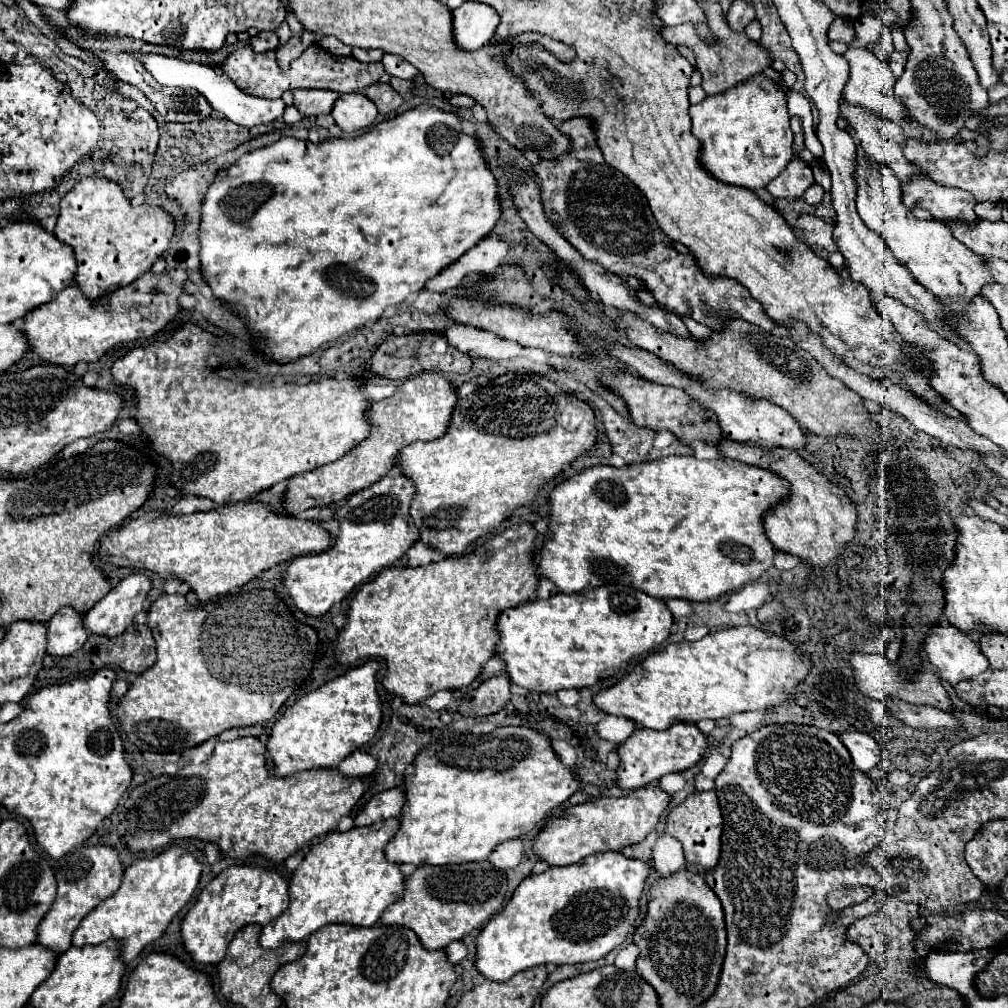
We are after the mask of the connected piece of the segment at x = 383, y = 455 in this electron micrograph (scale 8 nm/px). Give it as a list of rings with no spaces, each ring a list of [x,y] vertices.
[[[426,371],[426,375],[416,375],[414,379],[404,381],[392,397],[382,399],[370,407],[374,431],[370,433],[368,439],[364,439],[358,447],[354,447],[338,461],[326,463],[314,471],[296,475],[288,481],[286,511],[290,515],[300,515],[310,507],[342,501],[354,495],[356,491],[374,485],[392,467],[398,465],[402,447],[414,441],[432,441],[446,435],[446,427],[450,427],[450,415],[456,403],[458,403],[456,385],[438,373]]]

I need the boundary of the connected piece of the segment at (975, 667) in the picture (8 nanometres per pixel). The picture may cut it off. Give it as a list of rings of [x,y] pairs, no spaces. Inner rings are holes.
[[[952,625],[932,627],[924,639],[924,651],[930,663],[942,671],[942,679],[952,685],[988,669],[988,659],[978,643]]]

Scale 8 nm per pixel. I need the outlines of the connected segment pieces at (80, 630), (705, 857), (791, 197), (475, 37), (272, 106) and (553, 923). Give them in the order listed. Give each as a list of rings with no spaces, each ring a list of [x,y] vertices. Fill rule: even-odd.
[[[62,607],[48,621],[48,653],[50,655],[72,655],[88,639],[88,631],[82,621],[82,613],[72,607]]]
[[[696,791],[682,805],[674,807],[666,821],[666,835],[674,837],[682,843],[686,861],[696,865],[704,873],[712,871],[712,867],[718,865],[720,849],[722,849],[722,843],[720,843],[722,815],[720,815],[720,805],[718,805],[716,793],[714,791],[702,791],[702,793]]]
[[[792,159],[786,165],[786,171],[782,171],[776,179],[766,185],[768,193],[776,199],[788,199],[788,201],[798,201],[804,197],[804,193],[814,185],[814,175],[808,163],[802,159]]]
[[[464,1],[458,9],[452,11],[454,17],[454,39],[460,49],[476,51],[484,47],[500,23],[498,11],[486,3]]]
[[[132,51],[130,53],[134,59],[138,59],[142,63],[142,67],[162,85],[168,87],[178,87],[178,89],[194,89],[200,95],[204,95],[208,99],[208,103],[212,105],[214,111],[222,113],[228,121],[236,123],[236,125],[244,125],[244,127],[254,127],[260,123],[270,123],[274,119],[278,119],[284,113],[284,101],[282,99],[262,99],[262,97],[254,97],[248,95],[244,91],[240,91],[226,75],[214,71],[208,65],[200,65],[200,63],[192,63],[192,61],[184,61],[178,57],[168,57],[162,53],[140,53],[140,51]]]
[[[594,853],[594,855],[588,855],[586,859],[582,859],[580,863],[576,865],[566,865],[566,867],[550,867],[548,871],[540,873],[540,875],[530,875],[526,877],[518,889],[514,891],[512,899],[506,903],[504,911],[494,915],[486,927],[482,929],[482,933],[476,937],[476,967],[478,971],[490,979],[490,981],[508,981],[512,975],[524,971],[524,969],[530,969],[530,967],[536,967],[536,965],[548,965],[548,963],[556,963],[556,965],[566,965],[566,963],[584,963],[584,961],[598,961],[602,957],[606,957],[612,949],[616,949],[618,945],[622,945],[632,933],[636,927],[640,927],[642,923],[642,917],[640,917],[640,899],[642,899],[642,893],[644,893],[644,887],[646,887],[646,881],[648,881],[648,875],[650,875],[650,867],[648,863],[640,861],[640,859],[630,859],[630,857],[624,857],[622,853]]]

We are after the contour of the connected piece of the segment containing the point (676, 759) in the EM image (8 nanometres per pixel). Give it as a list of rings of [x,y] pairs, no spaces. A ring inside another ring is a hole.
[[[674,723],[674,727],[666,731],[636,729],[628,737],[628,741],[618,747],[620,761],[622,761],[618,769],[618,785],[622,789],[640,789],[650,783],[656,783],[666,773],[686,771],[704,757],[708,747],[710,747],[708,735],[702,733],[694,723]]]

